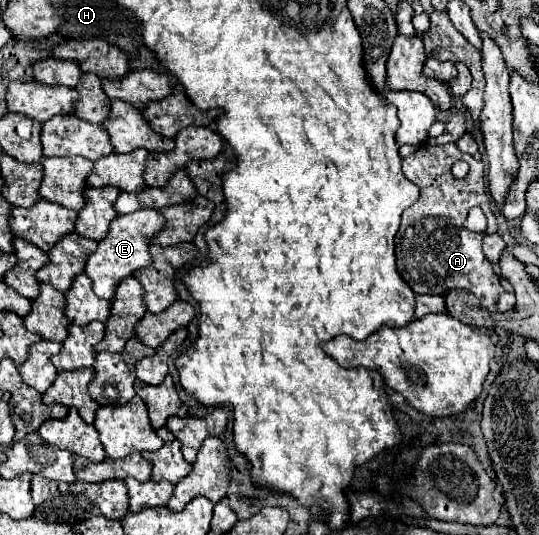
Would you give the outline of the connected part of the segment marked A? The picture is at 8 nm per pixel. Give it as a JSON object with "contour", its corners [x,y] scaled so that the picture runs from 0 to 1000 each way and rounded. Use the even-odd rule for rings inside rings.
{"contour":[[[781,269],[763,292],[744,303],[748,325],[770,348],[777,348],[777,374],[748,396],[740,434],[733,441],[737,508],[770,550],[814,550],[833,542],[870,542],[892,561],[892,572],[907,583],[944,583],[955,572],[955,553],[944,550],[915,505],[915,490],[900,479],[892,449],[896,437],[863,426],[863,407],[874,385],[892,385],[904,396],[904,437],[922,434],[922,404],[911,393],[911,374],[900,355],[896,303],[859,288],[844,269],[803,273]],[[844,299],[863,299],[874,314],[859,336],[844,336],[837,310]]]}

